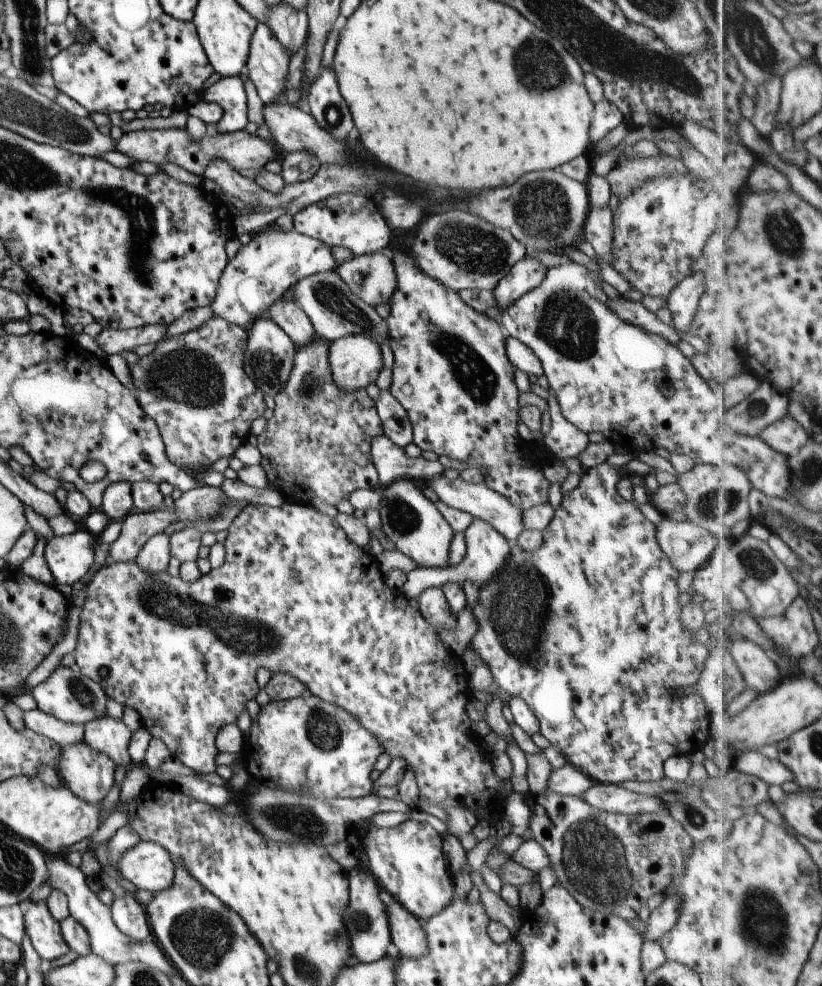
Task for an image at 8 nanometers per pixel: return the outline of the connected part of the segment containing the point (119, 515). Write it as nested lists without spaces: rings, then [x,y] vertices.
[[[116,482],[116,484],[110,484],[106,488],[101,511],[112,522],[121,522],[133,510],[135,510],[135,507],[130,482]]]

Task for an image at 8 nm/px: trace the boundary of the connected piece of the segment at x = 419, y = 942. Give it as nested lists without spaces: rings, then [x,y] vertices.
[[[381,889],[380,900],[386,904],[391,940],[402,958],[422,958],[428,952],[428,940],[423,921],[398,904],[386,889]]]

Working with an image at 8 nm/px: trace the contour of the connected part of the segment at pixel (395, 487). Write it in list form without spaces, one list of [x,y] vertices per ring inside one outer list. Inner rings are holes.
[[[410,479],[397,480],[379,492],[382,496],[378,506],[381,529],[386,538],[395,544],[395,548],[414,560],[418,568],[439,570],[448,567],[453,531],[434,503],[428,500]]]

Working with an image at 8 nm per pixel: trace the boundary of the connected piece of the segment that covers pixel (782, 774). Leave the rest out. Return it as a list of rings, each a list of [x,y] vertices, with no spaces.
[[[759,751],[741,753],[733,764],[740,772],[756,776],[770,786],[795,781],[794,772],[780,758],[768,758]]]

